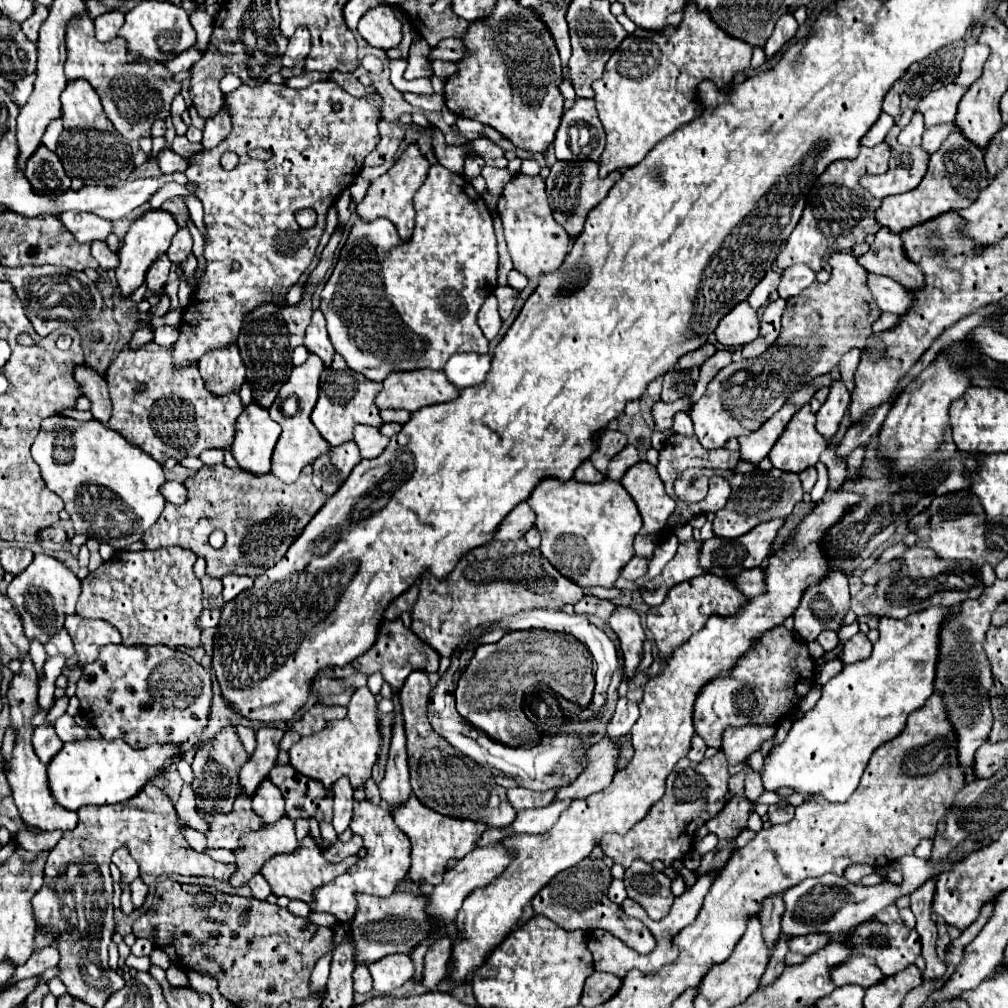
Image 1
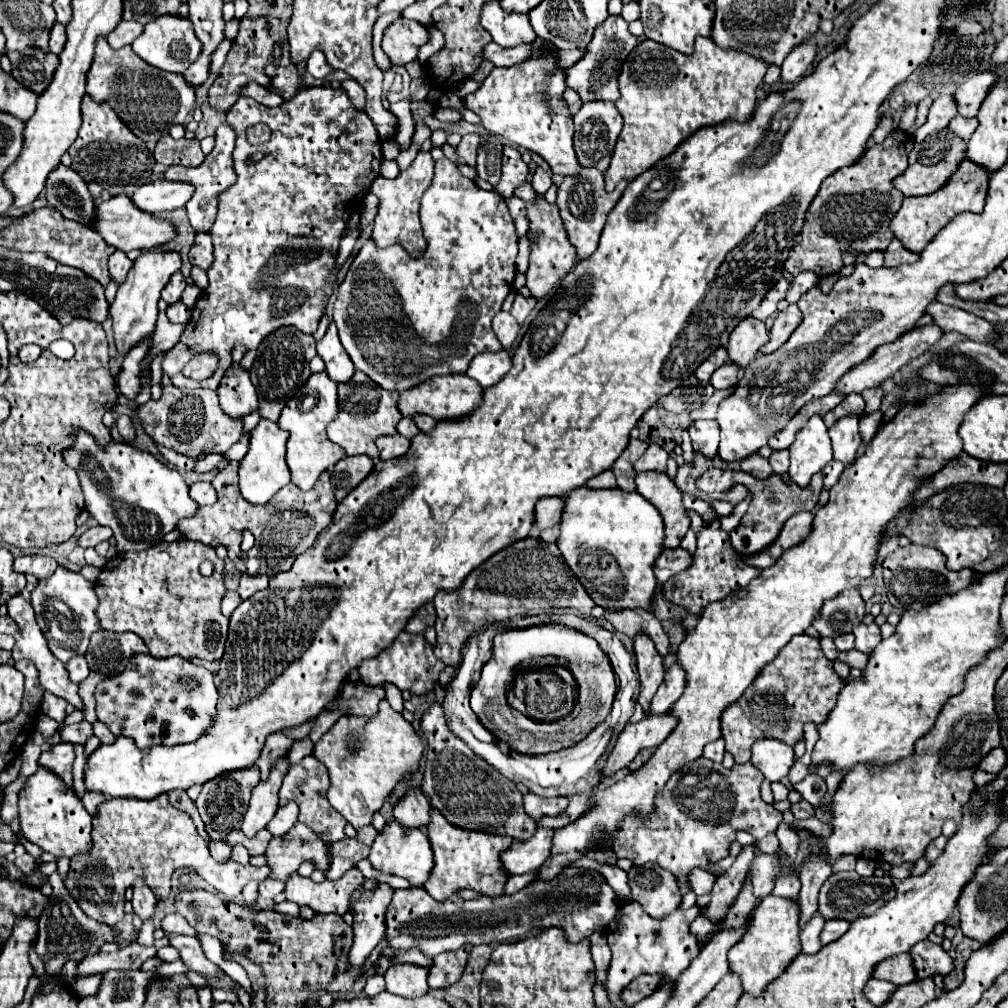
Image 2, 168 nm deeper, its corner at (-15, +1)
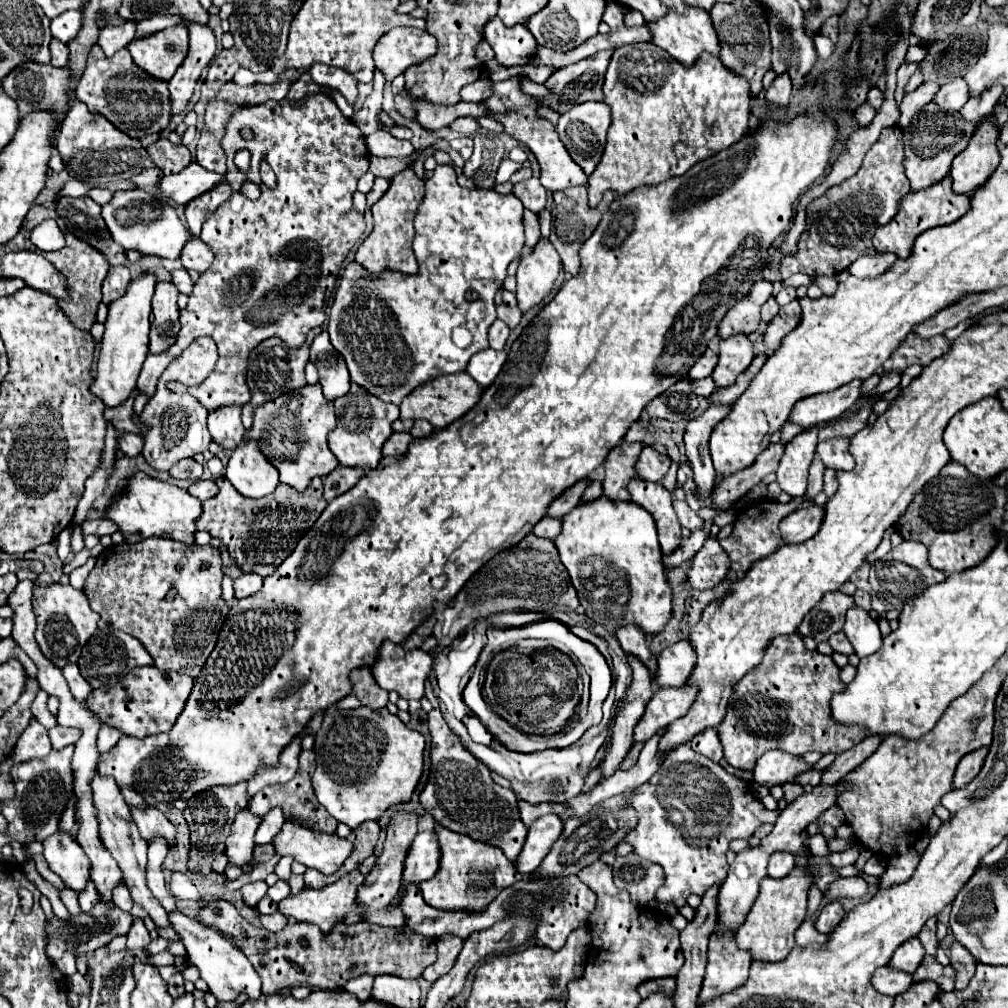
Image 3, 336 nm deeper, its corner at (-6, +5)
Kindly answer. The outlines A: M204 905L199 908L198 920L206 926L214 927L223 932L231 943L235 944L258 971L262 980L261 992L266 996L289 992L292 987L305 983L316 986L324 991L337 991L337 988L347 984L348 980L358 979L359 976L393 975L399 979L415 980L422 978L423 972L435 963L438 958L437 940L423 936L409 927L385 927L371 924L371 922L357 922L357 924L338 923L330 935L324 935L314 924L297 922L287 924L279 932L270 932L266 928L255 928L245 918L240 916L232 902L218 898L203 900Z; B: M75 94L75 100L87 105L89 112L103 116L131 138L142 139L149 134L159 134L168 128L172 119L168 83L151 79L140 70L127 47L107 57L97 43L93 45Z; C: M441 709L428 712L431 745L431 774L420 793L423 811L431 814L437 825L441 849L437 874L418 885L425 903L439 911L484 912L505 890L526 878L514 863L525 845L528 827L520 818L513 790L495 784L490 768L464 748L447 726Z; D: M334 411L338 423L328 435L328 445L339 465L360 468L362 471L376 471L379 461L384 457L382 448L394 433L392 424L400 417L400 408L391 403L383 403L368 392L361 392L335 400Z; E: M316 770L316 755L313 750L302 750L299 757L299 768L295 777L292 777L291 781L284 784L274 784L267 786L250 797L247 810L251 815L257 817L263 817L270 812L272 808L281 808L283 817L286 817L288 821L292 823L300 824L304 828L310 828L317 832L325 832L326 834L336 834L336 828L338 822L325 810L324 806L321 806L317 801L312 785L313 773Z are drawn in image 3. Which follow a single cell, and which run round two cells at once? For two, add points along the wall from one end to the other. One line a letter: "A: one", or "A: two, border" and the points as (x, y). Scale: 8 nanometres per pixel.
A: one
B: one
C: two, border (437, 823), (460, 834), (468, 835), (473, 839), (495, 845), (513, 863)
D: one
E: one

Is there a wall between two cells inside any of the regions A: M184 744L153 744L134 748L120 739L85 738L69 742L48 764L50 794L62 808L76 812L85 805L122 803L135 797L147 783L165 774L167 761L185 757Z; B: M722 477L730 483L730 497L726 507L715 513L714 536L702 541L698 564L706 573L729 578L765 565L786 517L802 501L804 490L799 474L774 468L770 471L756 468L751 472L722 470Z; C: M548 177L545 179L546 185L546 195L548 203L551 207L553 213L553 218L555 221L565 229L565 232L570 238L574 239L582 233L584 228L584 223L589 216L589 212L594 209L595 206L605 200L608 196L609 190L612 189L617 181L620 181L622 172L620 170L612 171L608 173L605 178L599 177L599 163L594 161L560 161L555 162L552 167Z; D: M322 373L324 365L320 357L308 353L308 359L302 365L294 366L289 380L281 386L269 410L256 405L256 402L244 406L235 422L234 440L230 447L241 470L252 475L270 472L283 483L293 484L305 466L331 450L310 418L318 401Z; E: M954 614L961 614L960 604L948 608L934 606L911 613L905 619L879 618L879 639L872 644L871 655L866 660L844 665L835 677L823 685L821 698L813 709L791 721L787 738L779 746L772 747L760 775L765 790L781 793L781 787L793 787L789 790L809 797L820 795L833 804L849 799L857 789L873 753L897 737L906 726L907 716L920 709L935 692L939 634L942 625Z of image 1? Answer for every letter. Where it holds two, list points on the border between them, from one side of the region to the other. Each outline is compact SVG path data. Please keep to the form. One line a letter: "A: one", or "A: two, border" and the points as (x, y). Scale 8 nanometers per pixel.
A: one
B: two, border (785, 518), (776, 517), (757, 524), (749, 532), (737, 538), (725, 539), (714, 536)
C: one
D: two, border (268, 410), (268, 414), (281, 430), (272, 450), (270, 472)
E: one

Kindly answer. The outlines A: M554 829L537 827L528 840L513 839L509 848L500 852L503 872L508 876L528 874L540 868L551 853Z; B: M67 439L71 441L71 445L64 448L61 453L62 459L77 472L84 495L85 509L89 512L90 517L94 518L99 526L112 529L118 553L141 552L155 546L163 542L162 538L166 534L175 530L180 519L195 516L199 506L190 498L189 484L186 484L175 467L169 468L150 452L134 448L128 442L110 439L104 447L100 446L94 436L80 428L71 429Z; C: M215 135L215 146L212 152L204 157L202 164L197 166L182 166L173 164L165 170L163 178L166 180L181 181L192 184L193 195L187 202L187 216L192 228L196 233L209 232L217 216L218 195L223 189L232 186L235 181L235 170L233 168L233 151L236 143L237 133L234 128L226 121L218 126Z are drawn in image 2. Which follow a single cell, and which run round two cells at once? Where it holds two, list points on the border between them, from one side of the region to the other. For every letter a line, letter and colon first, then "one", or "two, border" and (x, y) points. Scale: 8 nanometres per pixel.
A: one
B: one
C: one

